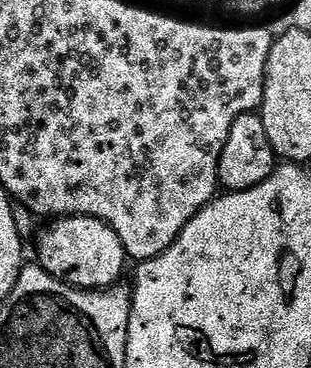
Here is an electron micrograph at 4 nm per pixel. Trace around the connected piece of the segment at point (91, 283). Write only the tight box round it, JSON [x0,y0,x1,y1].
[37,215,128,291]

